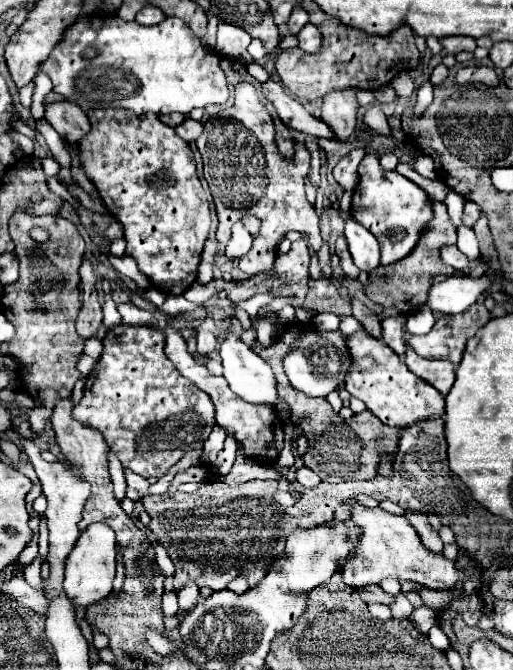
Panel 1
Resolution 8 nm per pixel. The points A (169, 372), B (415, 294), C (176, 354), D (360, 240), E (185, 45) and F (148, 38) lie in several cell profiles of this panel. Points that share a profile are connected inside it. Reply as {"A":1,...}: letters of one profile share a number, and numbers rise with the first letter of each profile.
{"A":1,"B":2,"C":3,"D":4,"E":5,"F":5}

